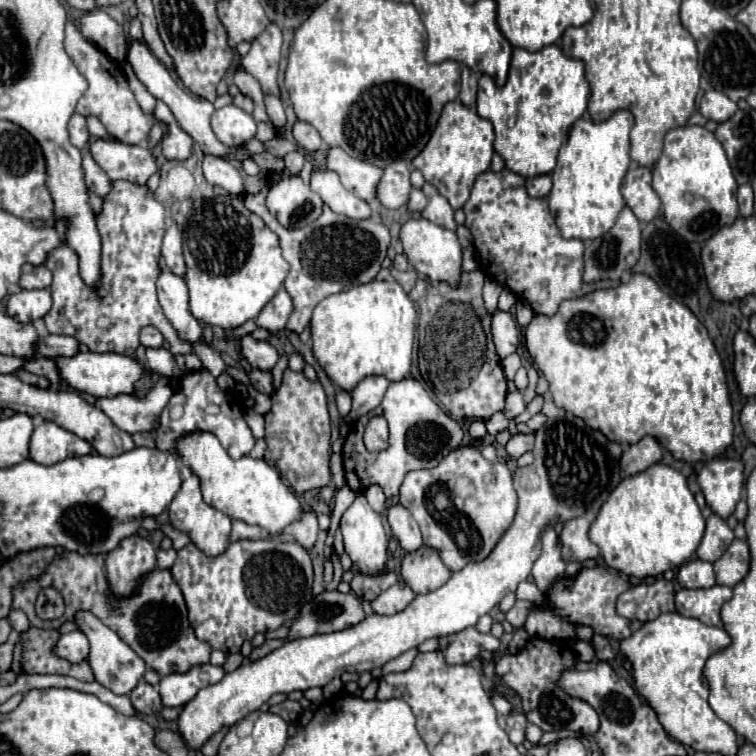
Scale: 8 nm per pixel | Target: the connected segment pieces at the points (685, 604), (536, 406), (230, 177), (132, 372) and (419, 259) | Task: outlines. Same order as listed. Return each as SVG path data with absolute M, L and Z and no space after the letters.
M715 584L707 590L679 590L675 608L683 616L691 616L709 626L721 626L721 606L733 596L733 588Z
M536 395L536 397L531 401L529 406L526 406L523 414L519 414L515 418L515 424L521 424L521 422L527 422L531 416L534 416L541 412L544 403L544 398L542 396Z
M205 156L203 176L213 186L223 186L231 194L243 194L243 176L229 160L217 156Z
M77 352L75 356L57 356L53 358L59 370L59 380L67 386L91 394L95 398L101 396L117 396L117 394L131 394L133 382L141 376L143 366L137 364L133 358L121 354L95 354L95 352Z
M411 218L401 226L401 244L417 274L429 278L431 282L445 282L451 288L457 288L461 282L461 262L463 262L463 248L457 240L453 230L441 228L427 218Z

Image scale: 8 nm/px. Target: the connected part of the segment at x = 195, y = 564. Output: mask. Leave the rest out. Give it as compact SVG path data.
M237 540L227 548L227 552L215 558L205 556L195 544L187 544L177 552L171 574L185 596L189 608L189 622L199 640L205 640L213 650L223 650L225 654L239 652L243 642L253 640L253 636L259 632L277 630L285 622L295 620L303 604L313 598L311 556L295 540Z

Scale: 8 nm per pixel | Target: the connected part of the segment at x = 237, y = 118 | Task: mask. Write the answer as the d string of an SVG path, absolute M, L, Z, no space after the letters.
M235 104L215 110L211 116L211 126L215 136L227 146L243 146L257 134L257 122L253 116Z

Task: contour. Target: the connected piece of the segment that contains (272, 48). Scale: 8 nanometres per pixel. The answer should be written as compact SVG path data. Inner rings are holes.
M269 24L251 42L251 50L241 60L243 70L259 80L265 94L279 96L277 72L281 60L281 44L283 44L281 30L277 28L277 24Z

